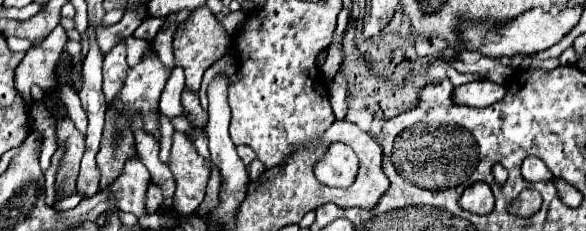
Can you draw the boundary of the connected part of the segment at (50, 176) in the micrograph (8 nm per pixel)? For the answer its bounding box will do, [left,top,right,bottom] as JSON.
[44,149,64,205]

